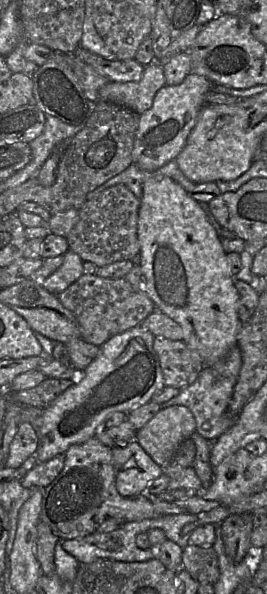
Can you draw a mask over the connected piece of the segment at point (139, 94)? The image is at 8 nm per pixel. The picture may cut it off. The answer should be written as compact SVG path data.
M156 60L144 66L139 81L105 84L98 93L98 99L125 106L142 114L153 104L156 93L166 85L163 64Z

